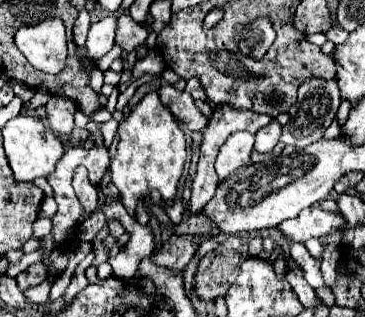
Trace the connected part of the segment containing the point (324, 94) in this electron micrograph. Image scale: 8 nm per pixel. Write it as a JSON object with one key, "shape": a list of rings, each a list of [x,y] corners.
{"shape":[[[311,78],[309,82],[305,82],[299,88],[299,98],[297,102],[291,106],[289,112],[289,124],[283,126],[283,134],[281,134],[281,142],[287,146],[295,146],[295,148],[303,148],[309,146],[317,140],[321,140],[323,130],[333,122],[335,112],[339,108],[339,90],[335,80],[321,80],[321,78]]]}

